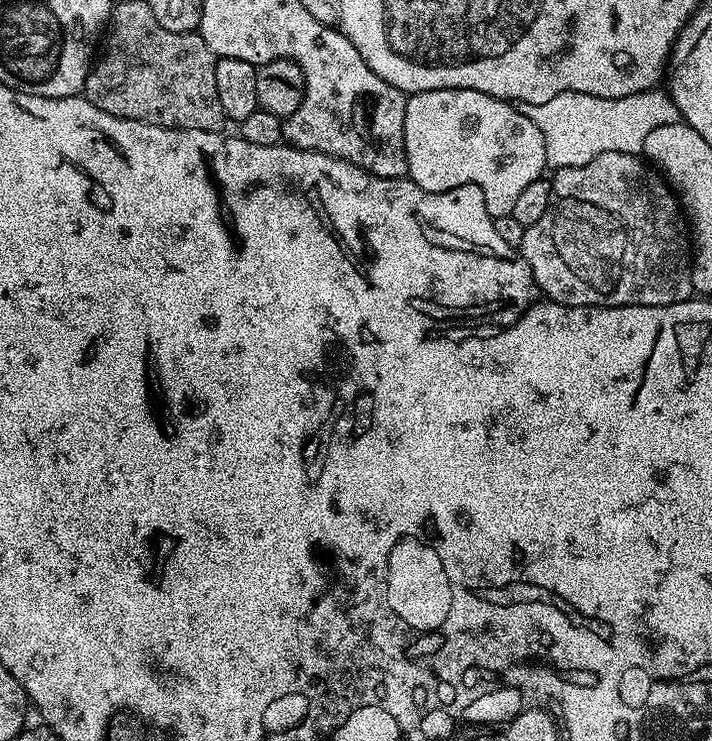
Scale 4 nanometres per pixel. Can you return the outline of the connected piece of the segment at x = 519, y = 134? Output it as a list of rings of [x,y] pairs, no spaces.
[[[443,88],[442,90],[426,90],[425,92],[413,92],[404,101],[404,145],[406,146],[406,162],[408,163],[407,179],[414,181],[422,190],[427,192],[445,192],[454,190],[463,184],[476,184],[484,195],[484,205],[488,215],[495,218],[498,216],[511,216],[514,210],[514,201],[530,186],[530,182],[541,179],[548,168],[546,158],[546,142],[542,142],[542,130],[522,114],[515,103],[499,100],[490,94],[482,94],[478,90],[469,88]]]

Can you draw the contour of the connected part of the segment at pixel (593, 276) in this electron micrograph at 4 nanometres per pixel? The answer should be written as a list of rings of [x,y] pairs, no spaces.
[[[607,152],[606,154],[598,154],[598,158],[594,158],[582,166],[555,169],[551,182],[550,206],[546,206],[546,214],[542,214],[542,218],[538,218],[538,222],[534,222],[534,226],[524,229],[524,237],[518,249],[519,255],[523,256],[524,261],[530,266],[541,293],[547,299],[556,304],[569,304],[575,308],[666,306],[693,299],[692,265],[694,252],[690,247],[690,225],[682,211],[679,199],[674,195],[673,189],[669,187],[665,177],[659,171],[649,167],[639,155],[631,156],[621,152]]]

